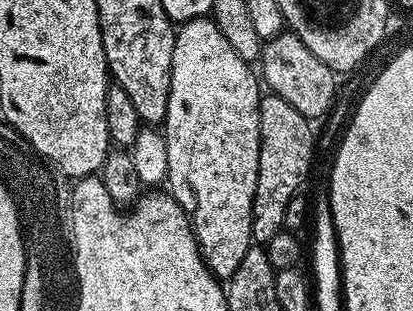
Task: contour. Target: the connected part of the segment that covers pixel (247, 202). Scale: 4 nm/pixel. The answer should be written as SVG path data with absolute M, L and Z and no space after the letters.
M211 16L207 17L196 17L192 21L185 21L179 26L178 32L176 34L176 50L174 51L174 59L172 60L172 90L168 96L168 116L166 118L166 125L169 125L172 128L172 133L170 132L171 140L174 142L176 140L176 145L180 148L180 153L184 156L184 165L188 168L188 185L192 188L192 197L196 200L196 217L194 213L194 232L196 235L196 240L200 242L201 252L204 254L204 258L207 261L209 268L213 273L216 274L217 278L220 279L231 279L234 274L238 271L242 262L244 262L244 257L248 253L249 249L253 248L254 238L252 235L252 217L255 216L255 199L256 199L256 188L258 187L258 177L260 171L260 99L262 96L262 90L260 90L260 85L262 89L262 81L259 76L256 77L252 74L253 67L247 60L244 60L240 57L239 51L231 45L230 41L227 39L227 36L222 32L219 26L216 24L215 20Z

